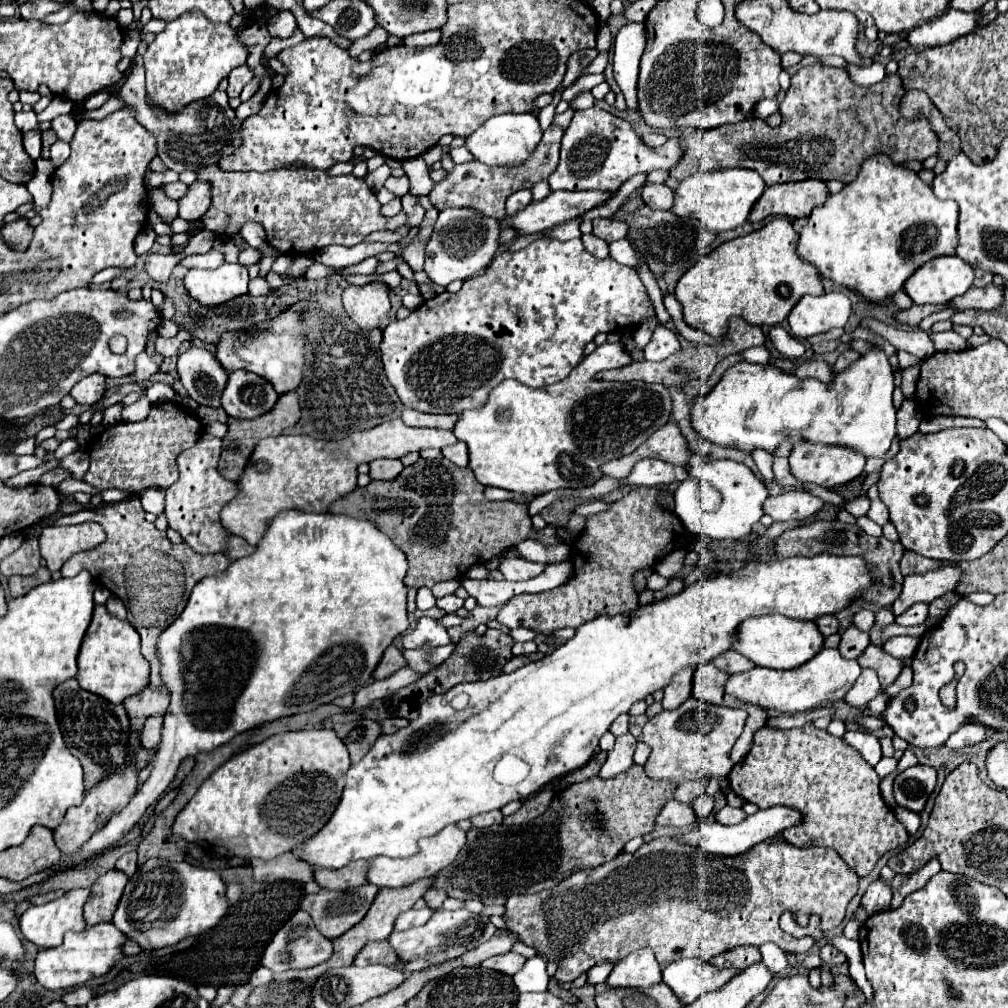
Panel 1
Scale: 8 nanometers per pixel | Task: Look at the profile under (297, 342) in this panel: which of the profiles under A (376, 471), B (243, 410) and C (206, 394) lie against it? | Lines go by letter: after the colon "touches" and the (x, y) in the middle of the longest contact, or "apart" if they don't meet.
A: apart
B: touches (258, 375)
C: touches (221, 364)

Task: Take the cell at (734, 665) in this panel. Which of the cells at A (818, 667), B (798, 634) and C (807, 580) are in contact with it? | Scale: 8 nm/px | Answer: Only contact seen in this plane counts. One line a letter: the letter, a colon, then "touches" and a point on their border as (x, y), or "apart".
A: touches (742, 671)
B: touches (743, 655)
C: touches (720, 653)

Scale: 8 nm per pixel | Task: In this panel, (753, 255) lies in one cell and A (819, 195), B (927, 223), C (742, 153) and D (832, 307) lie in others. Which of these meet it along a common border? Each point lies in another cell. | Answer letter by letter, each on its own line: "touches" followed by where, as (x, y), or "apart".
A: touches (782, 216)
B: touches (804, 259)
C: apart
D: touches (800, 299)

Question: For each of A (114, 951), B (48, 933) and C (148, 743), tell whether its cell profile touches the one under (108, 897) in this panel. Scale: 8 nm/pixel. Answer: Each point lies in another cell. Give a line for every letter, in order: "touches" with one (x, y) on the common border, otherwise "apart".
A: touches (99, 922)
B: touches (82, 909)
C: apart

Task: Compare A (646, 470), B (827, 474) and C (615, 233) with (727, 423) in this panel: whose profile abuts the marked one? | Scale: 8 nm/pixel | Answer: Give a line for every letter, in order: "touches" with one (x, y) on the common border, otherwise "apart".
A: apart
B: touches (833, 444)
C: apart

